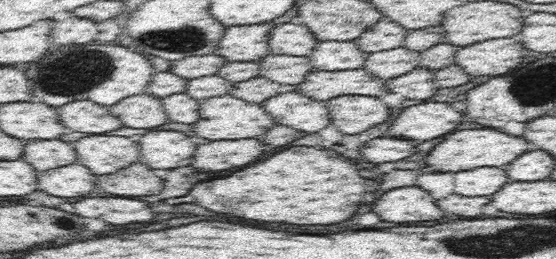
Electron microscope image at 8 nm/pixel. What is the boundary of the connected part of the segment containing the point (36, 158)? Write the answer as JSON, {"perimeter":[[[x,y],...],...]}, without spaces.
{"perimeter":[[[60,139],[49,141],[31,141],[25,145],[23,159],[35,167],[35,171],[47,171],[55,167],[63,167],[75,161],[76,149],[73,143]]]}

